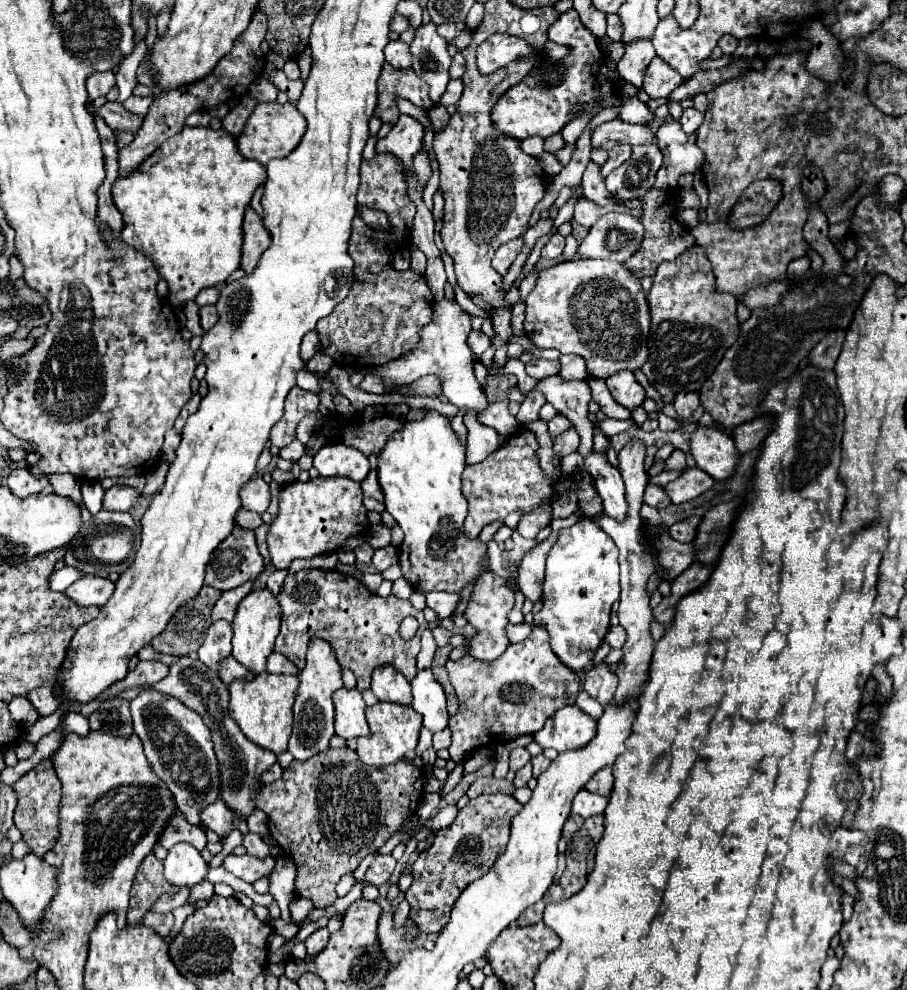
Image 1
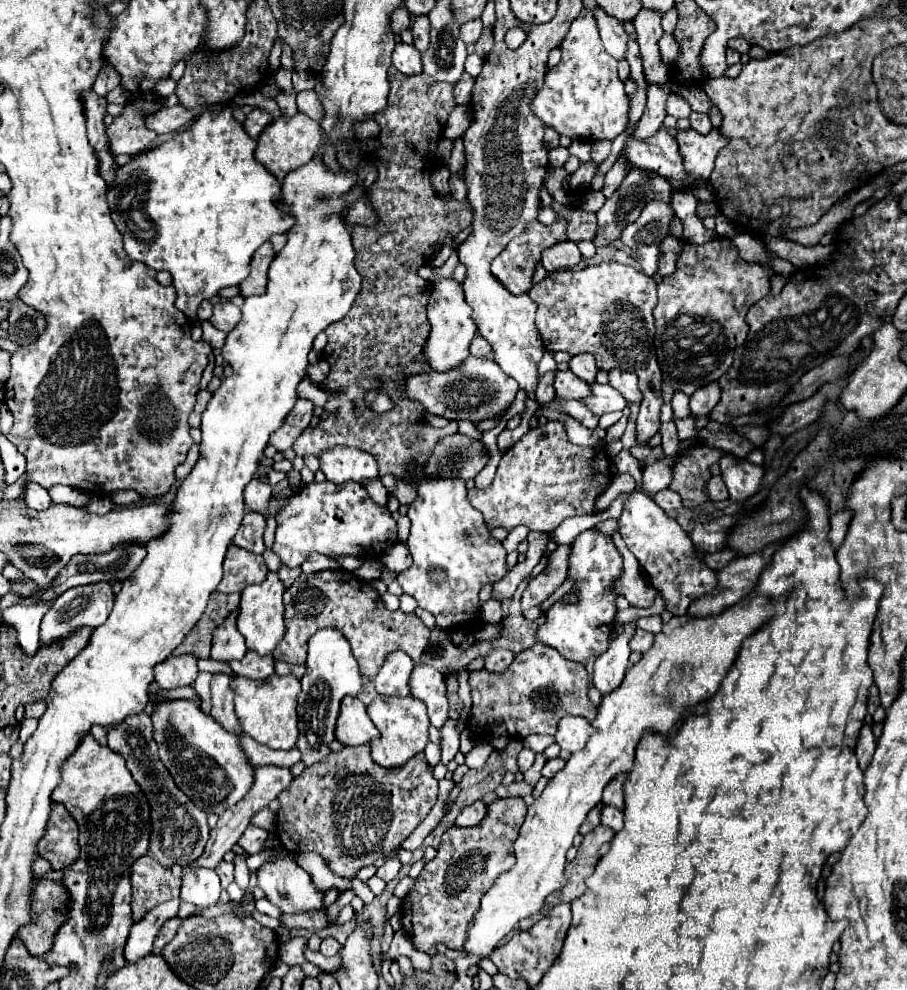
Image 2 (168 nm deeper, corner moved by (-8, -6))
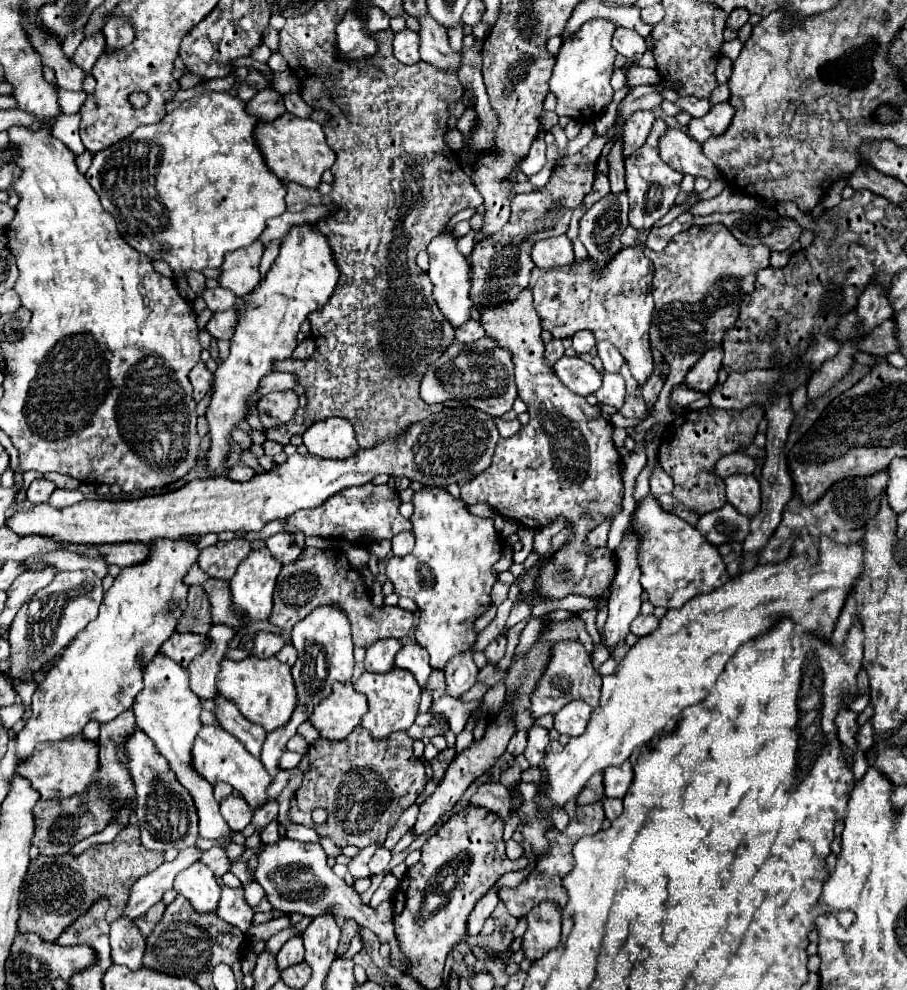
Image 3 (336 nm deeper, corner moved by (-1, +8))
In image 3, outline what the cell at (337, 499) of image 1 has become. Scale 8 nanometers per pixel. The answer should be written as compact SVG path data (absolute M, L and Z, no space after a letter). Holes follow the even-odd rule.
M365 484L365 486L353 486L343 492L337 492L331 496L321 508L311 508L311 510L299 510L293 516L287 518L287 532L303 532L305 536L323 536L323 538L339 538L347 542L357 542L361 546L369 546L377 540L383 538L393 538L401 532L411 532L411 522L401 516L399 512L401 500L399 494L389 488L387 484L375 486L375 484Z

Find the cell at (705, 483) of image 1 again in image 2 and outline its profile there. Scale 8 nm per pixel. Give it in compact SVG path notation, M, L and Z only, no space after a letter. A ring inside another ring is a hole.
M712 476L712 478L704 484L704 490L706 490L706 494L708 494L710 500L726 500L726 498L728 498L726 484L722 482L720 476Z

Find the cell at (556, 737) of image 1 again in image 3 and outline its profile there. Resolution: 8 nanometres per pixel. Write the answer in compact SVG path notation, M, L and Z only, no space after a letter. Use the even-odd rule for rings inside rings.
M573 700L555 714L555 726L553 728L559 734L581 736L585 732L585 728L587 728L591 710L593 708L589 704L585 704L583 700Z

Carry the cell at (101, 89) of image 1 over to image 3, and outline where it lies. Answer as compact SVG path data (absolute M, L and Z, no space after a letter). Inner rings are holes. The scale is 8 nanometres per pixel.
M119 16L111 18L105 24L103 34L105 34L105 40L107 40L107 48L111 48L111 50L123 48L123 46L127 46L127 44L131 44L135 40L133 24L129 24L129 20L119 18Z

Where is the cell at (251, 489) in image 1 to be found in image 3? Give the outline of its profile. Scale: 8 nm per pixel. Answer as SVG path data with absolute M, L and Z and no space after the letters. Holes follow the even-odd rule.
M239 462L239 464L231 466L231 468L229 468L229 472L227 472L227 478L235 480L235 482L245 482L245 480L251 480L253 476L255 476L255 470L253 470L253 468L249 468L249 466L245 466L243 462Z

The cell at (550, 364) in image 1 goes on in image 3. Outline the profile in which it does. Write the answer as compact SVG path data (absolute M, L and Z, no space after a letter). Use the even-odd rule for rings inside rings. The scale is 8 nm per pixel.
M563 356L555 362L553 370L569 390L577 386L577 390L571 390L575 394L589 396L601 388L601 374L593 368L593 364L581 358Z

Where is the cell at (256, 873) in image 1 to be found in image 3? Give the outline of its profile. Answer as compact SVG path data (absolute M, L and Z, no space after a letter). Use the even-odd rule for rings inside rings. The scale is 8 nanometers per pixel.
M281 838L277 844L267 844L259 854L259 868L255 872L255 880L263 886L267 900L271 906L283 914L299 912L303 916L343 916L343 918L355 918L359 926L365 926L377 934L381 942L391 944L391 964L397 966L401 972L405 966L401 966L397 960L401 960L399 942L393 932L393 904L383 902L377 908L369 908L361 902L357 890L349 886L343 878L335 876L331 866L327 864L327 854L323 852L321 844L311 842L297 842L291 838Z

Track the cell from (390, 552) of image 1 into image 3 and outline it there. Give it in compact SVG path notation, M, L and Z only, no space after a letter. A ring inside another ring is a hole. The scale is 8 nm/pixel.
M403 532L403 534L397 534L393 538L393 554L395 556L405 556L413 550L413 544L415 544L415 536L411 532Z

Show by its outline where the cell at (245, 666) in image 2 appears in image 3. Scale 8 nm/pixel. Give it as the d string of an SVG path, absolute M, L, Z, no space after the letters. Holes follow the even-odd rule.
M259 632L253 640L255 640L253 656L261 656L261 658L275 656L287 644L285 640L281 640L277 634L271 634L271 632Z

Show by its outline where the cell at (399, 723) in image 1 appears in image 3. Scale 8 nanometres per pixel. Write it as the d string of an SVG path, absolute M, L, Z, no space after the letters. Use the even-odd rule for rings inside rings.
M393 666L393 670L389 670L385 674L363 672L353 682L353 686L355 686L355 690L359 690L361 694L367 696L369 712L363 716L361 724L373 734L373 738L383 740L391 732L407 730L415 722L419 700L421 700L421 686L417 684L417 680L415 680L415 676L411 672L405 672L405 670L397 668L397 666Z

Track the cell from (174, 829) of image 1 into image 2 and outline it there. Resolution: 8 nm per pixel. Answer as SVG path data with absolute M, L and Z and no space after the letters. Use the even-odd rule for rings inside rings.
M146 712L136 714L136 718L128 718L124 726L116 726L116 730L108 730L108 748L120 752L126 758L126 766L148 796L152 808L152 834L150 834L150 854L162 864L186 866L200 858L204 846L208 842L210 828L206 824L206 814L192 804L192 800L180 792L170 778L168 770L162 766L156 750L156 742L152 740L152 720Z

